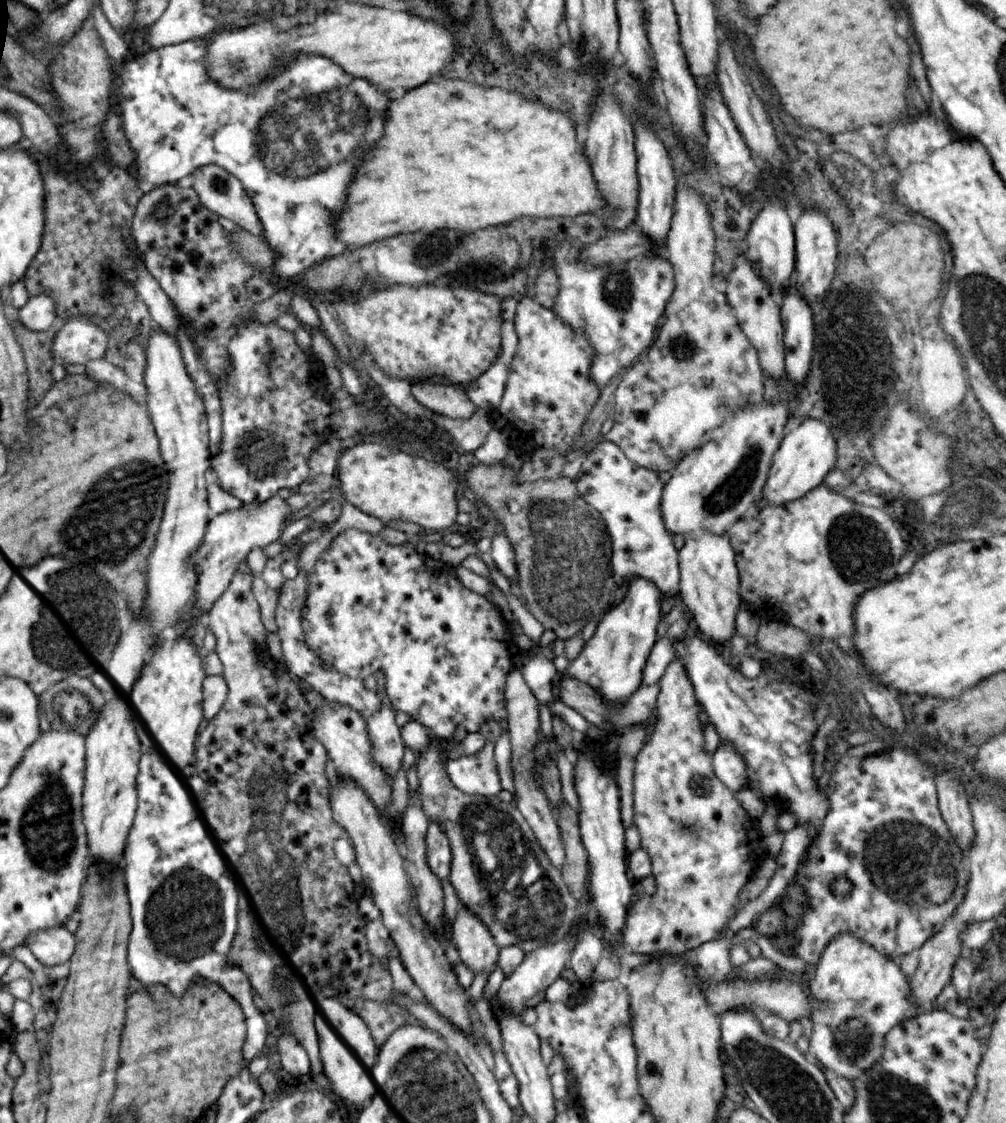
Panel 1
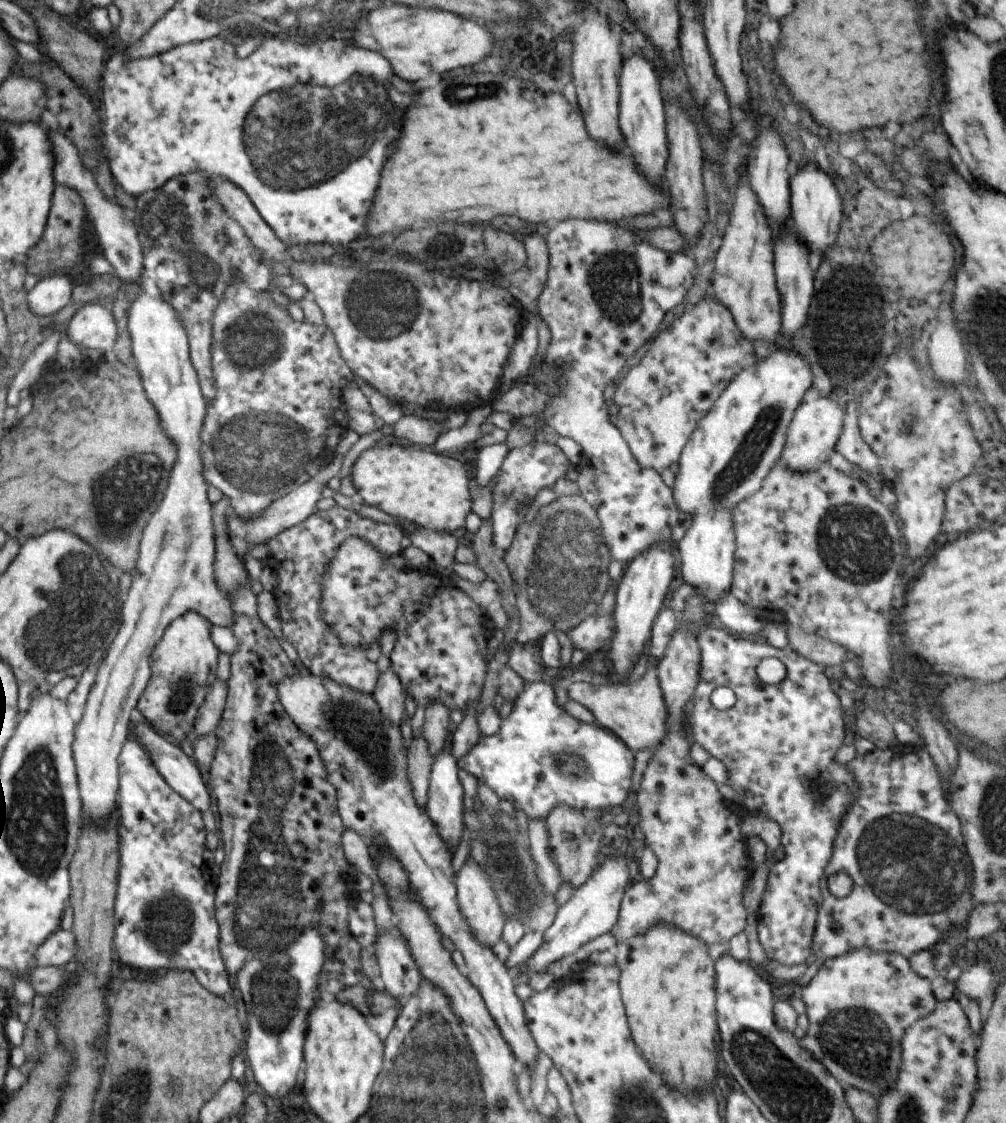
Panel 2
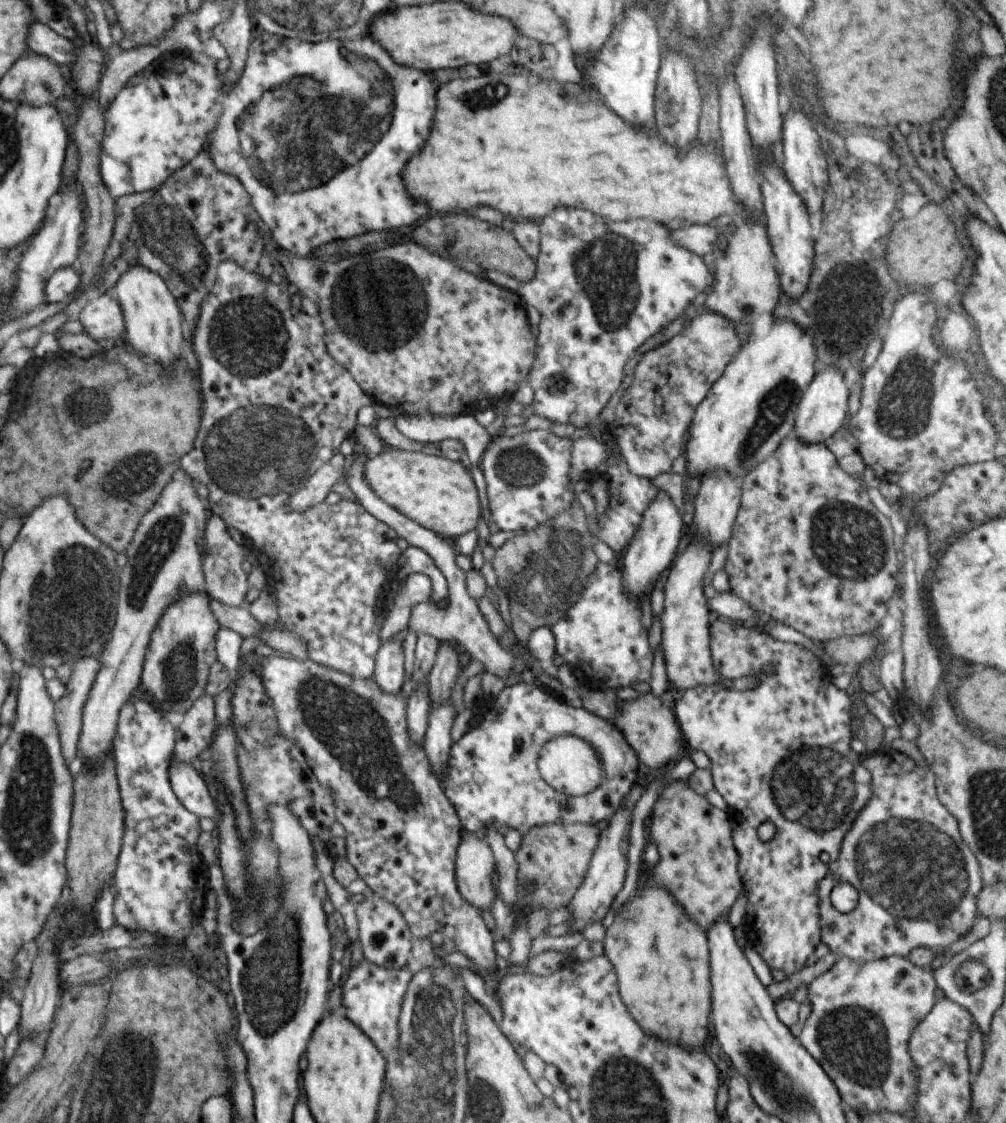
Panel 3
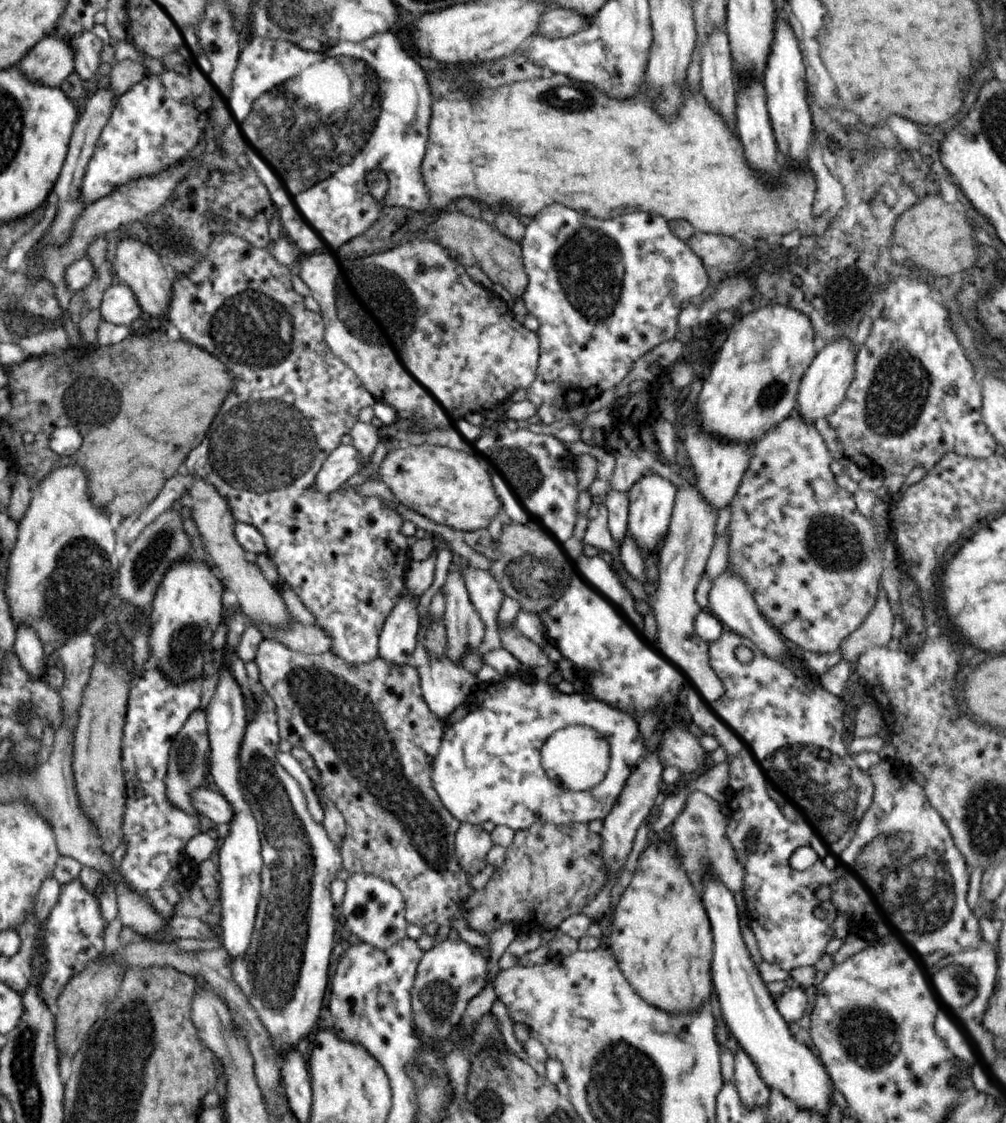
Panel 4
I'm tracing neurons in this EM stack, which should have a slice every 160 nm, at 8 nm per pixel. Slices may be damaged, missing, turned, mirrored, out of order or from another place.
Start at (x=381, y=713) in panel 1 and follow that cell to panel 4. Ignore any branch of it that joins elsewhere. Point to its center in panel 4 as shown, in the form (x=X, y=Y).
(x=399, y=639)

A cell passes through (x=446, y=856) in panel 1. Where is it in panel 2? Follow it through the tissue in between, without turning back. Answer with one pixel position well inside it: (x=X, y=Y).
(x=445, y=809)

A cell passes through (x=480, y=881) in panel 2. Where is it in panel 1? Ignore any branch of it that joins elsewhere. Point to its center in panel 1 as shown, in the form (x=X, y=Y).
(x=478, y=950)

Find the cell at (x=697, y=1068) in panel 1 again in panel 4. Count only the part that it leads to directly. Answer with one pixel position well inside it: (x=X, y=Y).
(x=659, y=934)

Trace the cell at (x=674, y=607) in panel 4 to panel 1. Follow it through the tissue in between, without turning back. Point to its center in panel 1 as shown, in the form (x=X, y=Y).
(x=702, y=845)

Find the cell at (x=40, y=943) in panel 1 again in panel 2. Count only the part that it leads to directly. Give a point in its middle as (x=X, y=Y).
(x=59, y=949)

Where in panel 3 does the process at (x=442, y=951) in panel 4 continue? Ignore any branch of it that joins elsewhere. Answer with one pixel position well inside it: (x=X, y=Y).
(x=424, y=1099)

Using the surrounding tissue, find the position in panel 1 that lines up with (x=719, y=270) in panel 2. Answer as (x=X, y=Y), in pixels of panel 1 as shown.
(x=718, y=271)

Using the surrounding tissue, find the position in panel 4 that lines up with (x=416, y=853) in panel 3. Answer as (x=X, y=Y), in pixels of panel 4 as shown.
(x=421, y=849)

